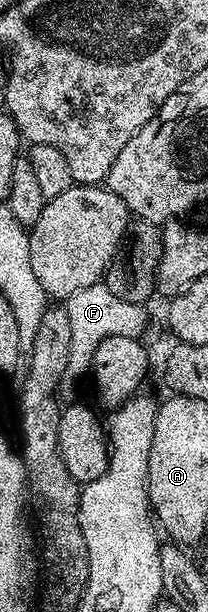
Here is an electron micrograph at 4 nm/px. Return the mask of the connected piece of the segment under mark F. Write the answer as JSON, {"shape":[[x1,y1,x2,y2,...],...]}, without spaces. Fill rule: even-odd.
{"shape":[[104,283,88,286,74,293,64,301,72,328,71,352,68,353,68,366,61,374,61,385,58,390,59,400,69,405,77,400,76,383,89,372,91,359,96,345,108,336,132,336,139,338,146,325,146,310,141,304,126,302,116,297]]}

